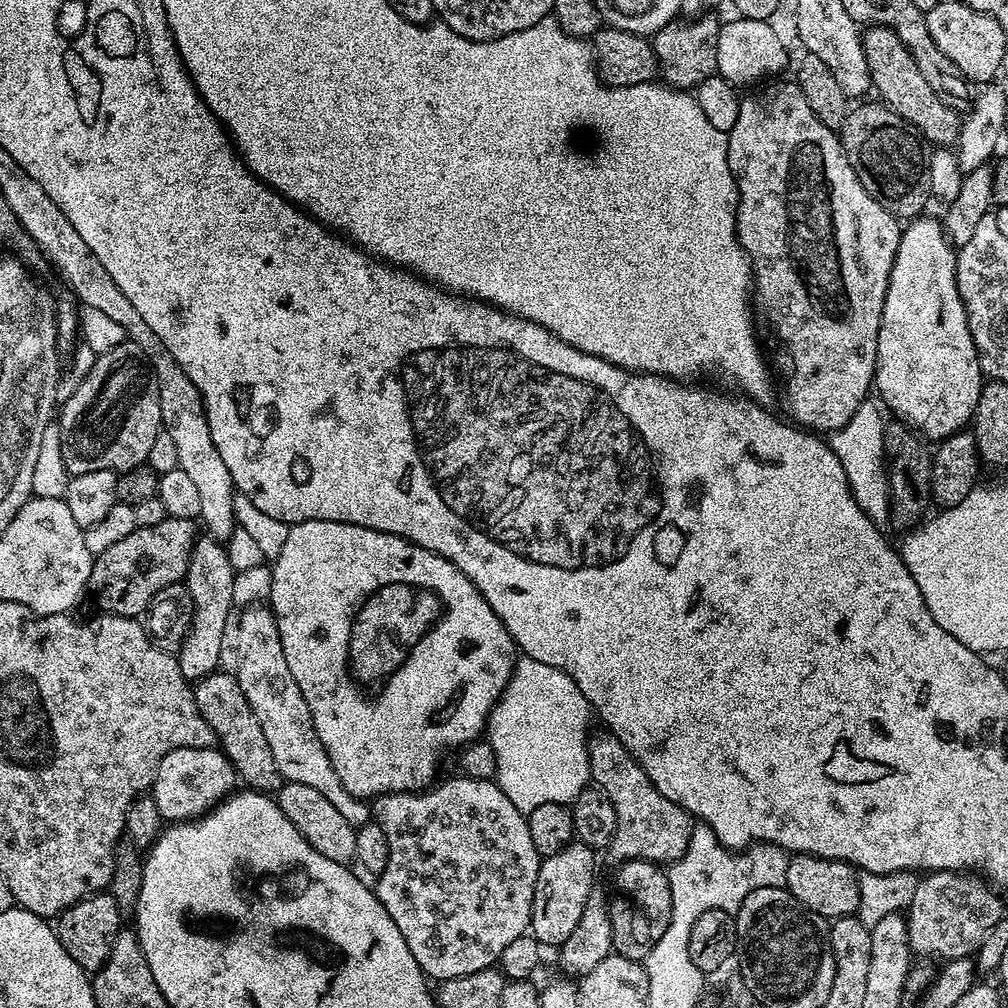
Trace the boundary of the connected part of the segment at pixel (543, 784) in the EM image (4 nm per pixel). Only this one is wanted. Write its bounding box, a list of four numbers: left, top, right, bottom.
[486,655,594,812]

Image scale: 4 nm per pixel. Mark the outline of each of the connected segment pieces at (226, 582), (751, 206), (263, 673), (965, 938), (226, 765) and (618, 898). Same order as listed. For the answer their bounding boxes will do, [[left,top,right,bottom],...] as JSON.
[[176,536,235,684],[728,84,902,434],[234,602,370,826],[906,871,1006,962],[150,747,238,822],[608,860,671,962]]

